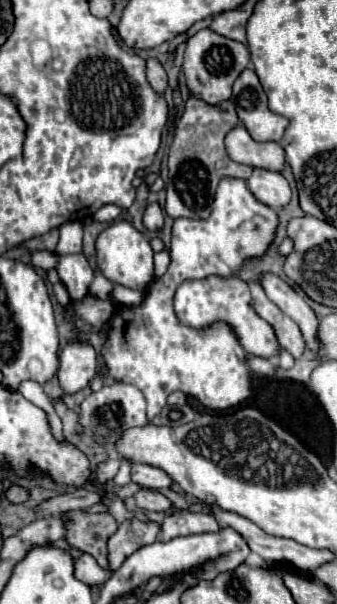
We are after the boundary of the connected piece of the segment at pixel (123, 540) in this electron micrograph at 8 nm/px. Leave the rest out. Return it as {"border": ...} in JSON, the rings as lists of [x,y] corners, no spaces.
{"border":[[[137,518],[127,520],[119,526],[119,530],[109,538],[109,572],[115,572],[127,556],[131,556],[135,550],[139,550],[145,544],[151,544],[157,540],[159,526],[155,522],[139,522]]]}

